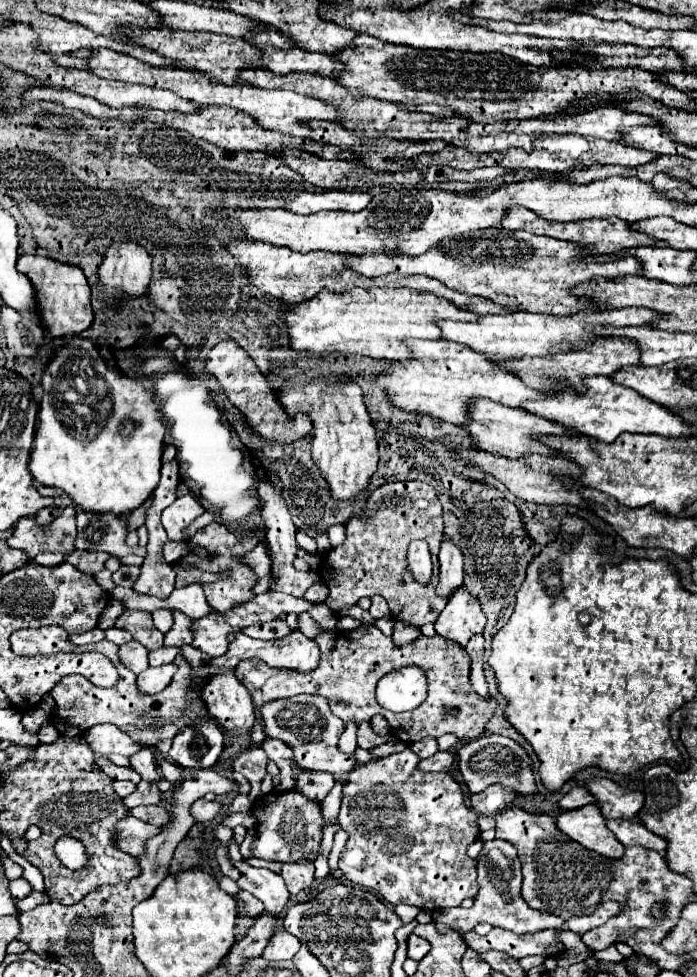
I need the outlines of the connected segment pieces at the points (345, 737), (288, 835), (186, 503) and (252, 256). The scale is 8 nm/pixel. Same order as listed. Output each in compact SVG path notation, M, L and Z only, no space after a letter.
M346 723L346 729L340 737L340 749L344 753L354 753L356 751L356 747L358 747L356 745L356 729L358 729L356 723Z
M300 792L272 793L254 803L252 815L258 821L258 833L252 843L252 855L266 861L296 861L294 855L314 857L320 849L322 813L316 801L306 799Z
M182 495L178 497L170 507L164 509L162 513L162 525L168 533L170 541L182 541L184 527L190 525L196 517L200 517L206 509L194 495Z
M232 241L228 245L230 253L240 259L242 267L248 267L250 281L260 287L260 291L284 301L284 303L302 303L318 295L320 291L344 291L350 287L380 287L376 279L366 279L364 275L356 273L354 269L348 269L344 265L344 257L352 257L350 253L296 253L292 249L268 245L262 241Z

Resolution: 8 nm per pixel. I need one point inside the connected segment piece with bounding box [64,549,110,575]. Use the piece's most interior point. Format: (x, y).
(91, 563)

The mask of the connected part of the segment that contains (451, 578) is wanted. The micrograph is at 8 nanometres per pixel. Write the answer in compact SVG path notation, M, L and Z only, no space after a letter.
M444 539L442 549L440 549L440 585L438 585L438 595L450 597L454 589L462 585L462 569L464 569L464 553L460 545L454 541Z

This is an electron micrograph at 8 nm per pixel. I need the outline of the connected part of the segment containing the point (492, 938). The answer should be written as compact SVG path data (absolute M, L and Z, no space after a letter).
M494 927L486 937L480 937L476 933L464 935L464 941L470 949L476 951L504 951L514 959L526 957L526 955L544 955L544 957L558 957L564 949L560 941L554 937L552 929L538 931L538 933L526 933L526 935L516 935L512 931Z

